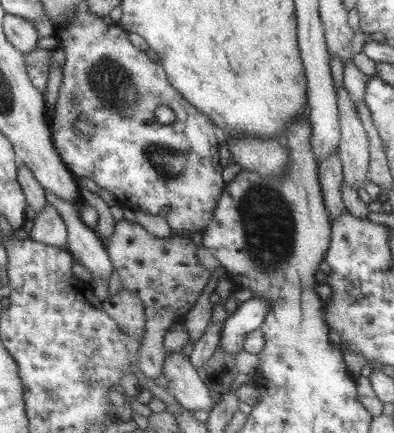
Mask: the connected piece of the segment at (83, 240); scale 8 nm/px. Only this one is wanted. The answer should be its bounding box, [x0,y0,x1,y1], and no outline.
[46,191,114,281]

